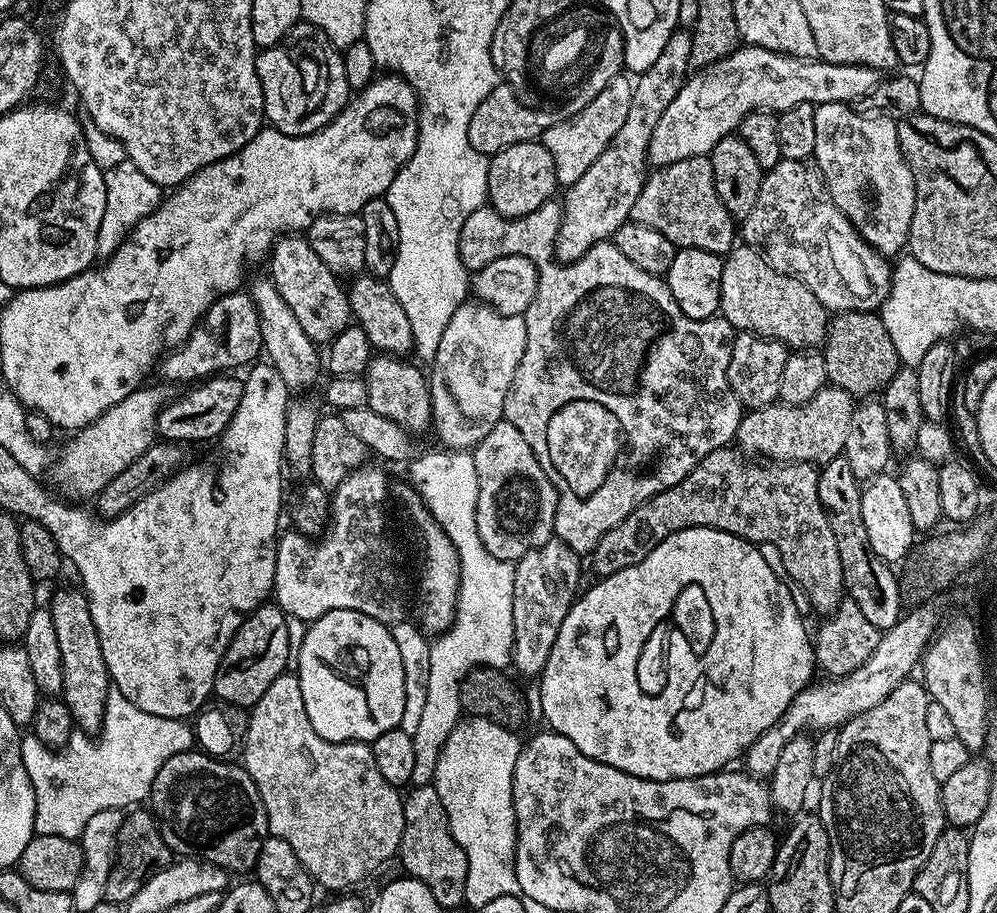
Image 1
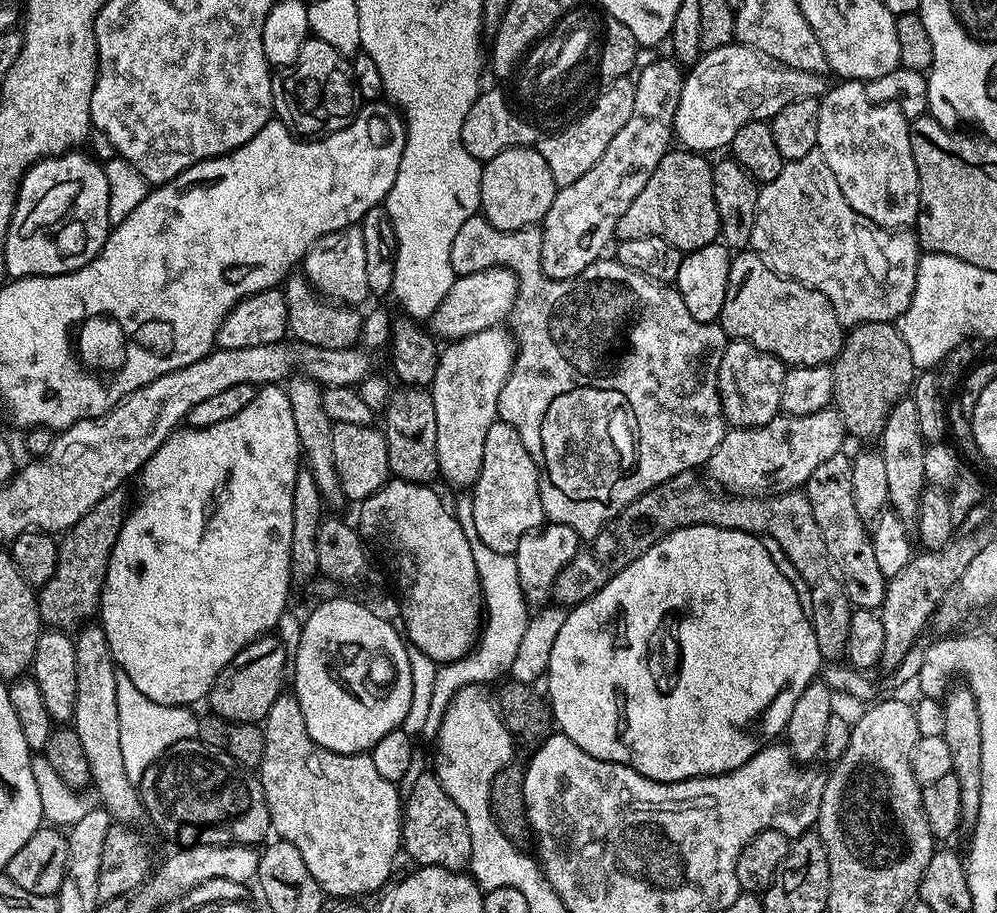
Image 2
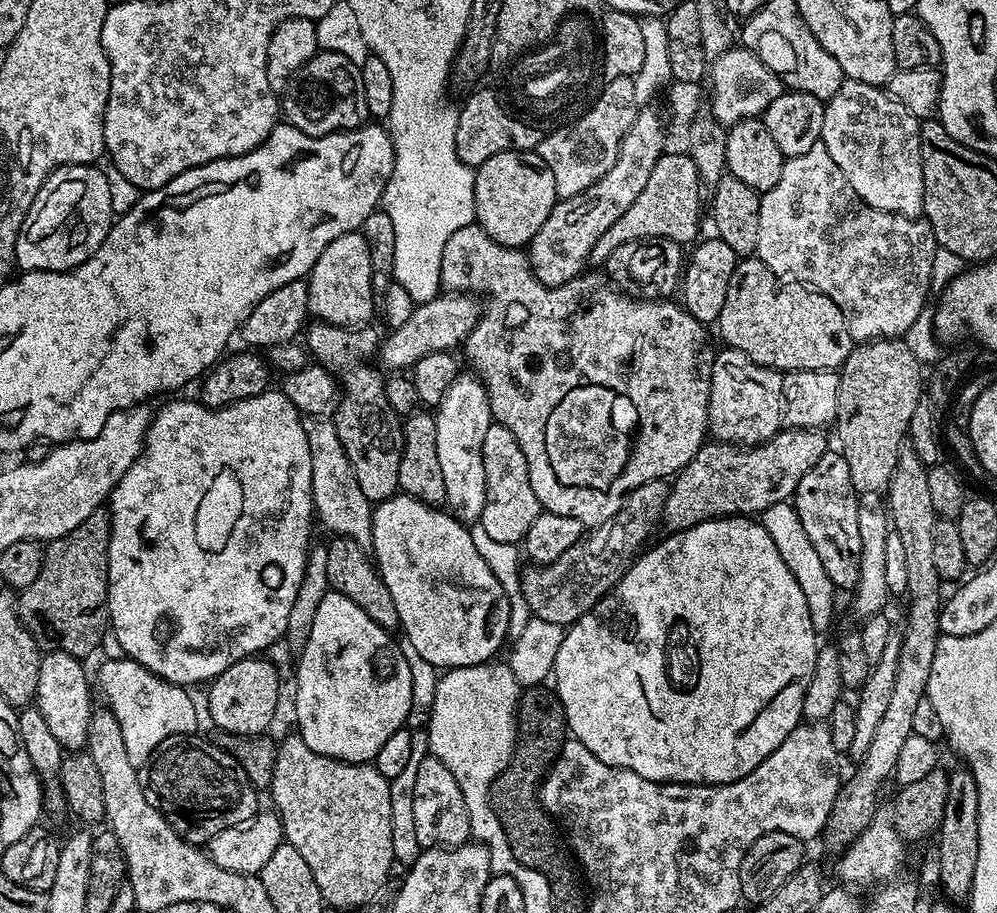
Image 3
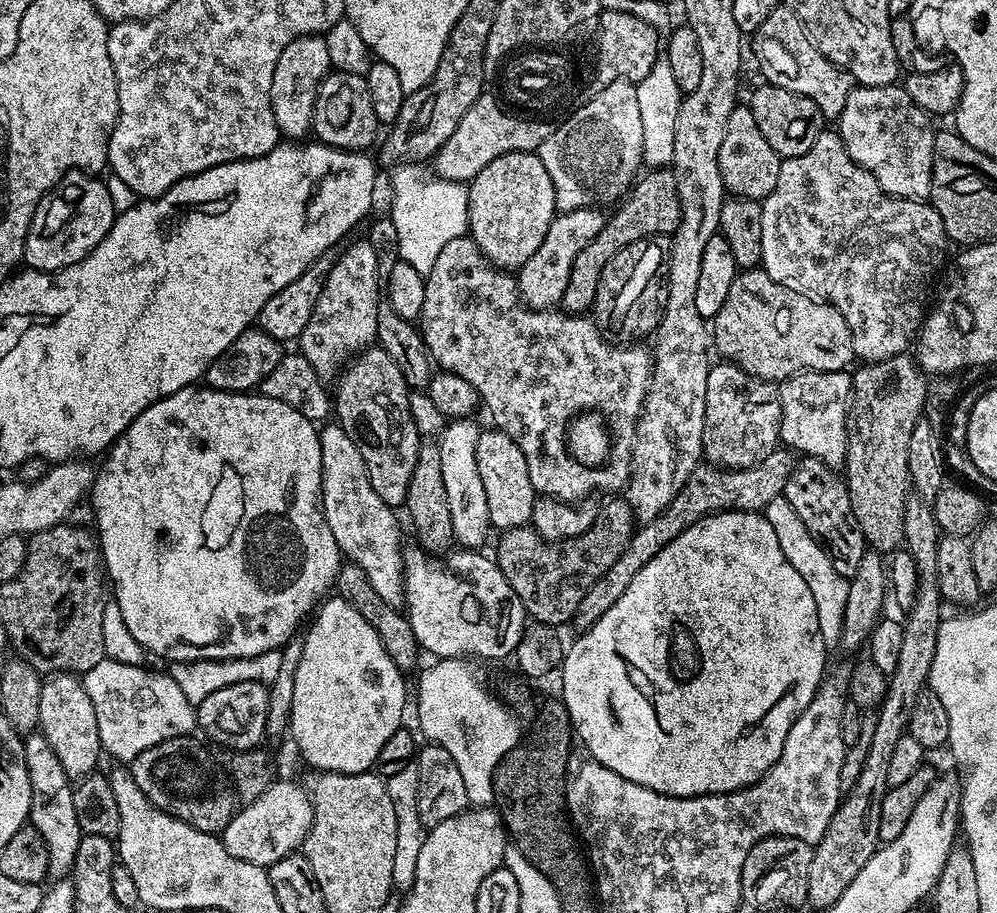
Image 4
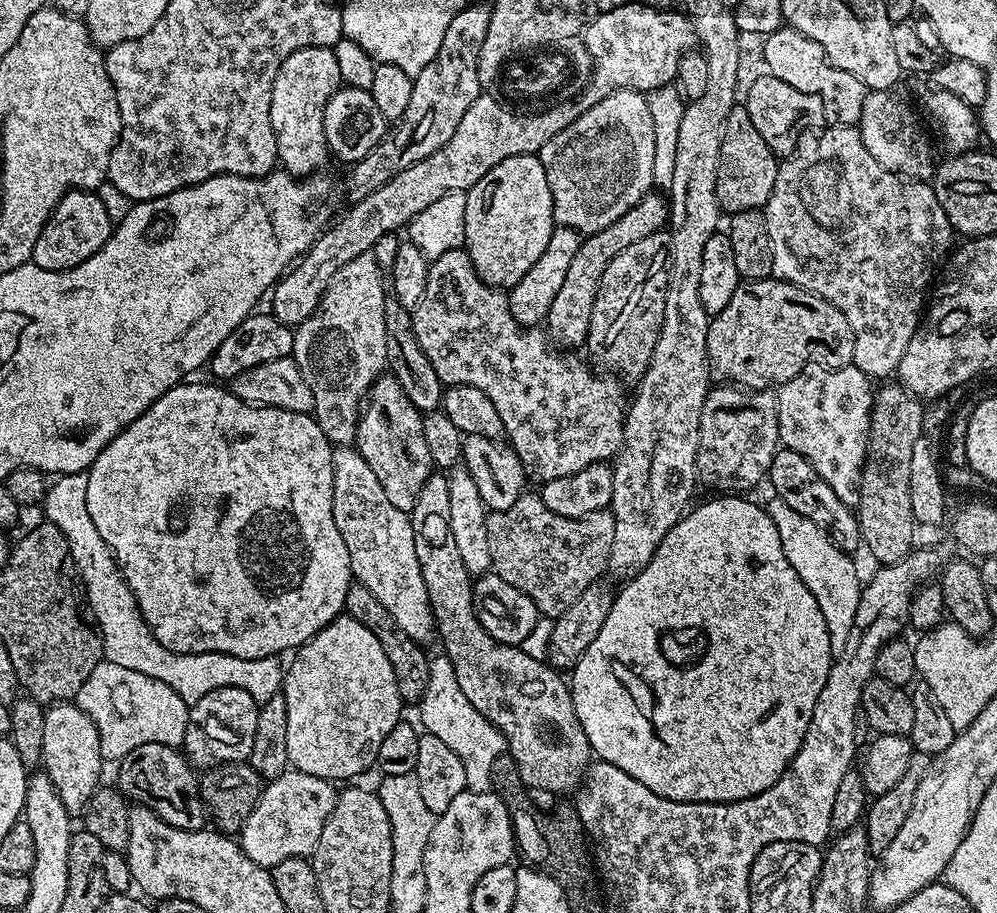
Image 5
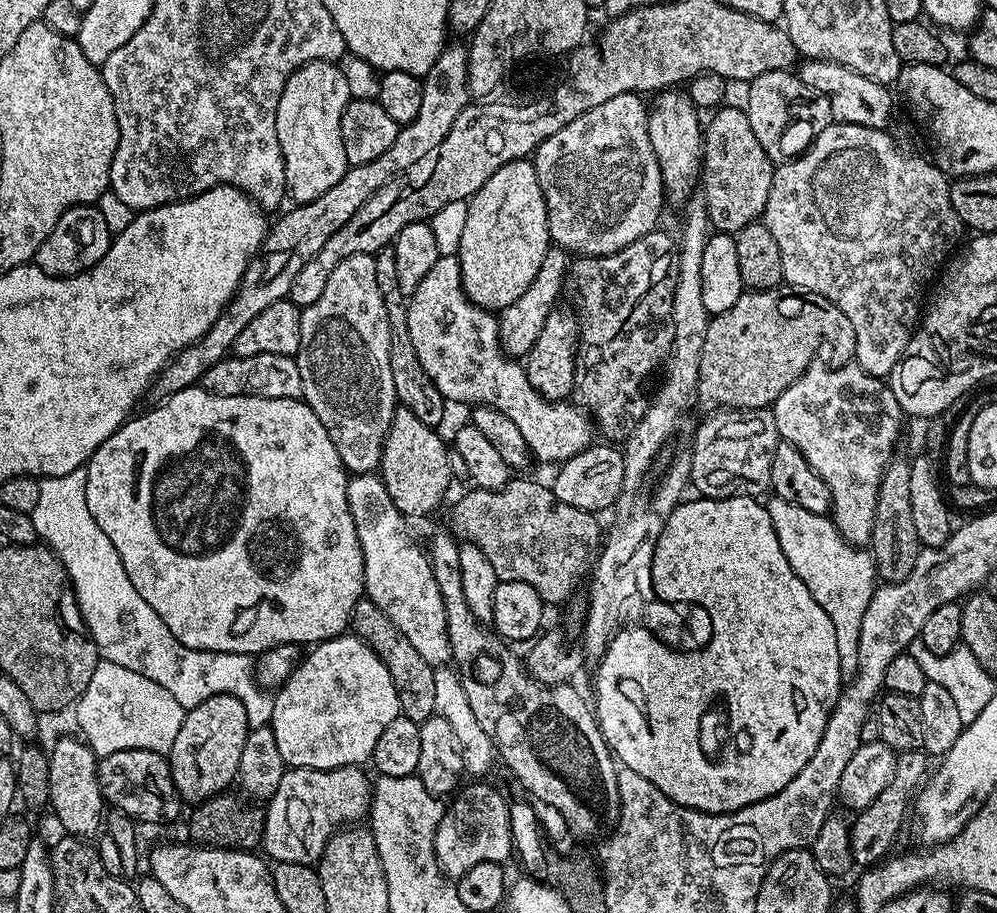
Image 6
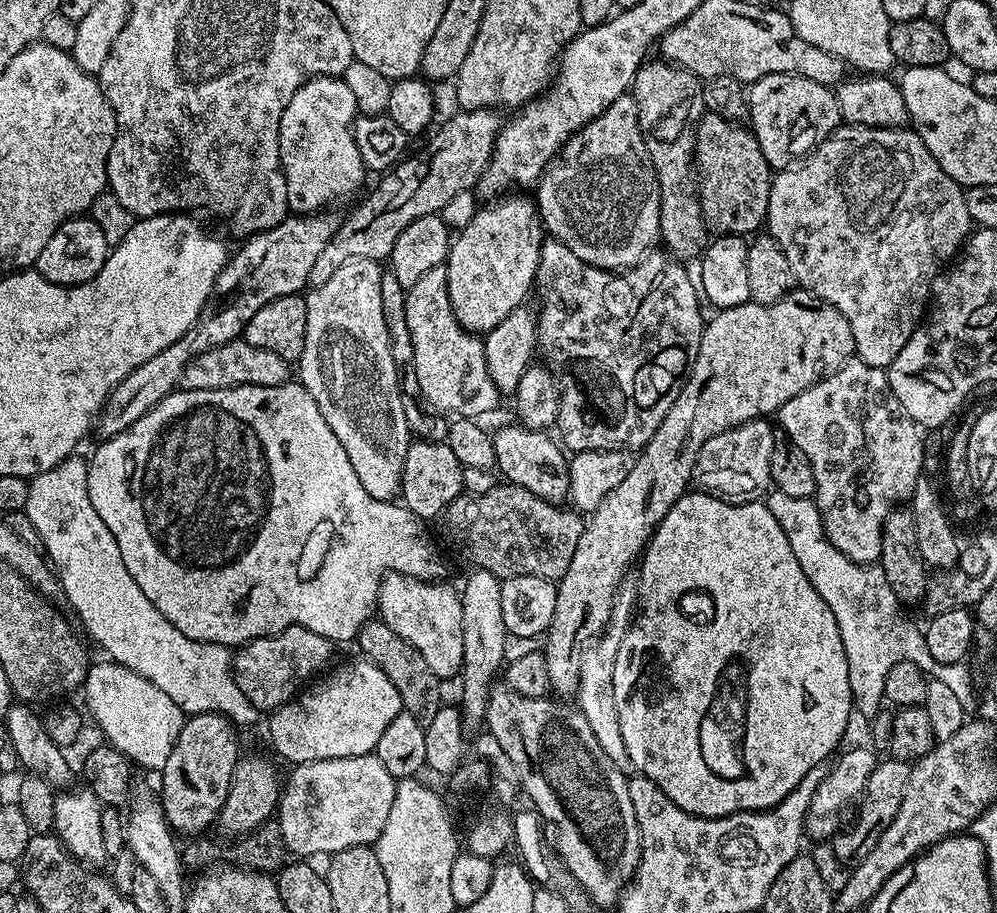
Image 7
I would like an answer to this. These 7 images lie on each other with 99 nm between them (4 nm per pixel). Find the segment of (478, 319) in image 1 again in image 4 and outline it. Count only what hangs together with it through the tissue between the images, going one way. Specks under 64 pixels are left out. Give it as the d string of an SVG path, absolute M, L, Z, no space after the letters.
M465 418L465 419L453 419L451 423L447 425L442 433L438 436L438 443L440 445L440 453L442 454L442 483L446 486L446 506L450 506L450 526L454 526L454 534L452 535L453 541L461 549L464 550L480 550L485 546L484 543L488 540L488 535L494 532L492 523L490 522L490 510L486 506L486 489L482 486L482 477L478 475L478 438L480 437L482 428L481 425L475 424L475 419Z

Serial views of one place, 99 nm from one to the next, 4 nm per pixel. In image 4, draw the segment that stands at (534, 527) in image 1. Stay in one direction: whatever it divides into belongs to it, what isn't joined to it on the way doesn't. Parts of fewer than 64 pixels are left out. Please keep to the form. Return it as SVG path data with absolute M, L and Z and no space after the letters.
M488 426L478 438L478 475L486 489L486 506L490 510L493 529L523 528L531 521L534 502L538 498L530 482L530 470L518 442L495 426Z

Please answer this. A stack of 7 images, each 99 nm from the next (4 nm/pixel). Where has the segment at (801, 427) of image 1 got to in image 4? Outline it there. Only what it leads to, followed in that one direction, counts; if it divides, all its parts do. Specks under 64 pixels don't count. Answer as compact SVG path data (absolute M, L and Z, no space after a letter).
M777 450L749 468L717 468L715 464L707 462L697 464L690 478L686 478L686 486L678 490L674 502L670 502L670 506L666 506L666 510L662 510L658 518L640 524L633 531L632 540L618 562L614 562L614 566L610 566L610 570L606 570L606 574L602 574L602 578L598 578L598 582L590 586L586 598L582 598L570 621L571 627L576 627L577 633L592 628L594 622L598 622L598 618L602 618L602 614L606 614L606 610L610 610L610 606L614 606L614 602L618 602L618 598L626 594L626 586L634 582L634 574L638 574L638 570L642 570L642 566L646 566L646 562L650 562L650 558L654 558L658 550L670 546L670 542L674 542L674 538L678 538L682 530L694 526L694 522L716 512L763 513L767 504L774 502L774 498L783 496L784 487L796 462L797 457L791 451Z

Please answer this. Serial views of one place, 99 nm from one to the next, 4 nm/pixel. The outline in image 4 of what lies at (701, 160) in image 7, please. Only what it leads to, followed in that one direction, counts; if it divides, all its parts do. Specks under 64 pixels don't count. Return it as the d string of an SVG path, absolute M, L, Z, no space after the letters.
M737 106L726 122L726 134L722 134L722 150L718 150L718 170L722 174L725 193L751 200L763 201L778 182L781 157L766 142L751 107Z

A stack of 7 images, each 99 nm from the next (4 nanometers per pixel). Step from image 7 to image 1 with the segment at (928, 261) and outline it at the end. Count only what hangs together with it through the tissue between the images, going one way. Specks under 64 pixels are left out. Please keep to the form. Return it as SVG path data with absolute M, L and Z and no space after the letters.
M782 158L778 166L765 171L762 190L758 190L758 202L754 202L754 210L750 210L748 217L742 221L742 240L745 245L763 252L764 259L774 266L774 270L801 280L829 313L876 312L888 297L893 265L875 252L849 222L846 214L838 210L815 163Z

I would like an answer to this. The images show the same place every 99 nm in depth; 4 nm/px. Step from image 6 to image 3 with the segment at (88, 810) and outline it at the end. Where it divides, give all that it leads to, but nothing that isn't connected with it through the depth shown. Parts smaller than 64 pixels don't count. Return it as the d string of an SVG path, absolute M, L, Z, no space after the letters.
M48 650L41 655L38 666L38 690L34 706L42 710L42 718L46 718L48 729L65 750L80 750L87 745L90 718L94 711L88 672L80 664L83 663L79 656Z

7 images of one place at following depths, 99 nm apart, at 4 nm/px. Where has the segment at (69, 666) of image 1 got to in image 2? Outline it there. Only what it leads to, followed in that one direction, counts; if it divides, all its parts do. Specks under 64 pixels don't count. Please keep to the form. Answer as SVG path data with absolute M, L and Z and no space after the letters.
M89 622L75 633L76 649L74 658L78 662L76 667L76 697L74 698L74 714L71 723L76 729L78 738L82 741L82 751L86 754L86 762L90 762L92 784L101 796L102 806L112 815L113 821L135 825L135 820L144 820L146 813L144 804L140 800L137 785L126 774L126 766L122 766L122 729L118 722L118 682L116 681L117 666L112 659L112 651L106 642L106 634L99 623Z

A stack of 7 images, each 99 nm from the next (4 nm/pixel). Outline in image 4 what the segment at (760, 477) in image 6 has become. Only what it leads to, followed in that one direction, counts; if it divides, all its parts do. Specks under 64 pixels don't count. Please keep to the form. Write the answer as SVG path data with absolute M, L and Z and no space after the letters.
M719 363L709 367L706 378L703 459L717 468L749 468L780 444L780 390L773 381L759 380L736 364Z

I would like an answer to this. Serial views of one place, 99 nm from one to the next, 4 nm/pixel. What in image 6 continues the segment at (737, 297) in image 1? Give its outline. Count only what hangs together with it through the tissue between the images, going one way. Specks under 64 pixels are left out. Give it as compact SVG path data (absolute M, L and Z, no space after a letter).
M791 286L745 290L730 310L709 319L698 366L696 399L699 407L704 407L704 410L769 407L776 403L782 390L817 363L816 355L820 355L824 359L821 361L829 368L841 368L856 355L854 326L850 326L850 318L846 318L834 302Z

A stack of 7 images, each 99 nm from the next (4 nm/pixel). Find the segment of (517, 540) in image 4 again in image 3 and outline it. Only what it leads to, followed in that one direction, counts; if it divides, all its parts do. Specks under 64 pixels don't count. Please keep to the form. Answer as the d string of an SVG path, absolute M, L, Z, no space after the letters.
M667 479L651 480L638 486L629 492L618 514L599 525L593 536L585 535L554 562L525 567L520 574L520 592L526 598L529 613L533 617L567 626L573 624L583 612L589 612L613 587L621 569L645 547L644 542L655 530L656 524L658 528L669 487Z

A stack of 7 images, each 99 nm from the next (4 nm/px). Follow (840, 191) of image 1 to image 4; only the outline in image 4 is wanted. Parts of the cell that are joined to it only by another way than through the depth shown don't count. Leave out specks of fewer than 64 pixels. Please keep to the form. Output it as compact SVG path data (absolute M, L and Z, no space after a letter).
M897 83L874 87L857 85L846 98L846 105L843 107L840 119L836 122L836 130L851 160L871 173L884 192L889 192L892 196L900 196L903 200L927 201L932 190L936 133L931 123L933 124L931 117L913 102L903 85Z

